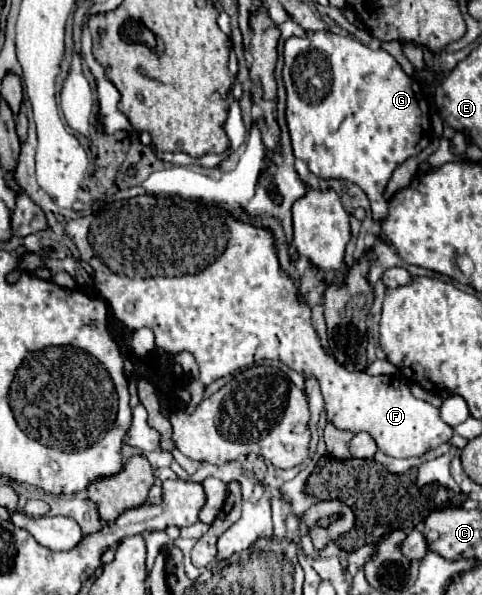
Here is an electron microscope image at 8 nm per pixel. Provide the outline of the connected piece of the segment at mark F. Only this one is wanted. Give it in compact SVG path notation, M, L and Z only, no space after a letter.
M82 217L68 221L66 235L76 243L80 251L80 259L88 261L96 275L96 289L104 297L104 301L110 305L114 317L128 329L138 331L142 327L148 327L154 331L156 347L168 355L176 355L180 351L188 351L194 355L198 367L200 367L200 381L204 385L210 385L214 379L230 375L242 367L256 365L256 361L266 359L278 359L286 363L290 369L302 373L304 377L314 375L320 381L320 389L326 401L326 415L328 421L334 423L338 429L346 429L352 433L366 431L376 441L378 449L390 457L420 457L430 449L438 449L440 445L448 443L454 435L454 429L446 425L440 419L440 411L422 401L416 399L408 385L398 381L396 377L380 375L372 377L366 371L360 373L348 373L340 363L336 363L332 357L328 357L320 345L320 337L312 327L312 315L306 303L294 293L294 281L280 269L274 241L270 231L252 227L250 223L242 223L236 219L230 219L230 243L226 243L226 251L222 253L222 259L216 259L210 267L202 269L198 275L184 275L184 277L126 277L126 275L114 275L98 255L94 255L94 249L90 247L90 223L94 219Z

